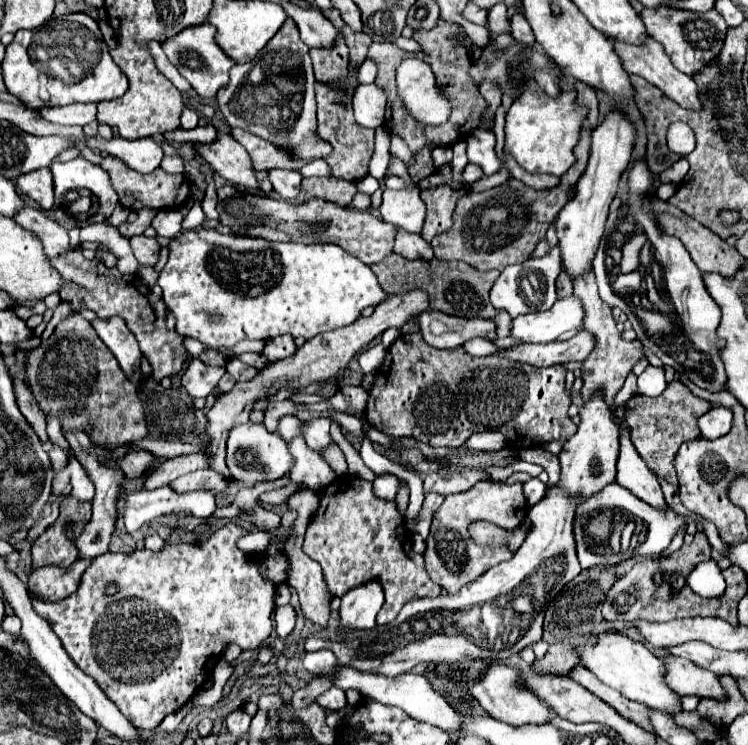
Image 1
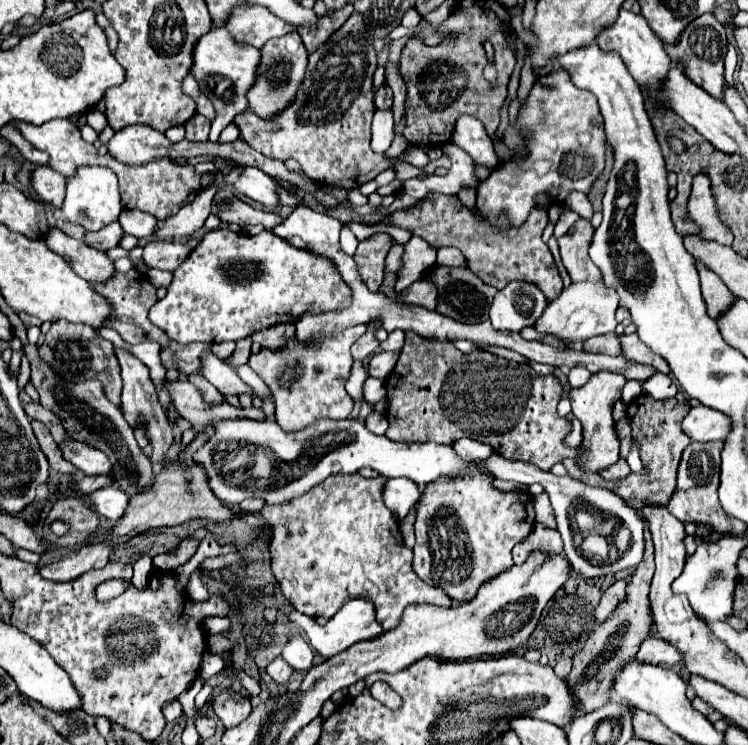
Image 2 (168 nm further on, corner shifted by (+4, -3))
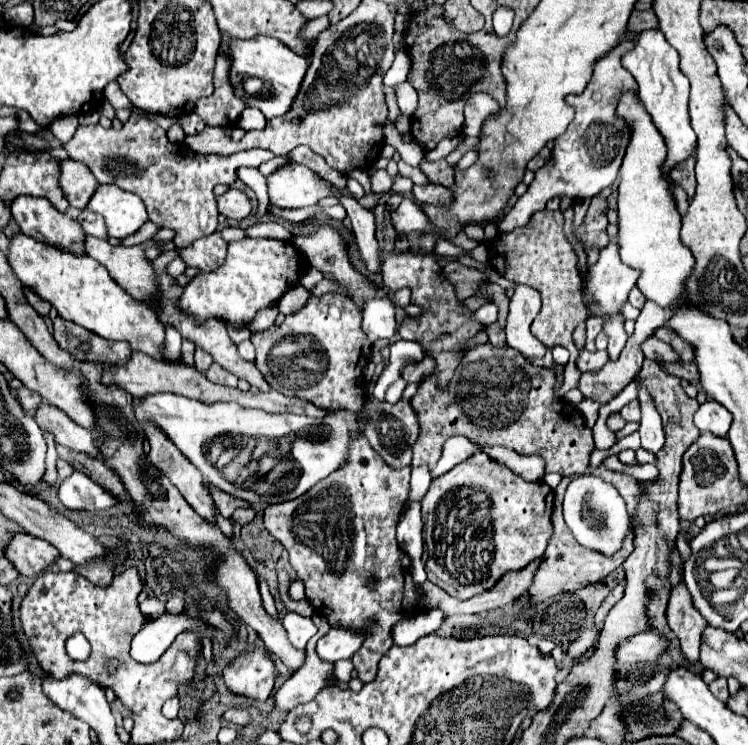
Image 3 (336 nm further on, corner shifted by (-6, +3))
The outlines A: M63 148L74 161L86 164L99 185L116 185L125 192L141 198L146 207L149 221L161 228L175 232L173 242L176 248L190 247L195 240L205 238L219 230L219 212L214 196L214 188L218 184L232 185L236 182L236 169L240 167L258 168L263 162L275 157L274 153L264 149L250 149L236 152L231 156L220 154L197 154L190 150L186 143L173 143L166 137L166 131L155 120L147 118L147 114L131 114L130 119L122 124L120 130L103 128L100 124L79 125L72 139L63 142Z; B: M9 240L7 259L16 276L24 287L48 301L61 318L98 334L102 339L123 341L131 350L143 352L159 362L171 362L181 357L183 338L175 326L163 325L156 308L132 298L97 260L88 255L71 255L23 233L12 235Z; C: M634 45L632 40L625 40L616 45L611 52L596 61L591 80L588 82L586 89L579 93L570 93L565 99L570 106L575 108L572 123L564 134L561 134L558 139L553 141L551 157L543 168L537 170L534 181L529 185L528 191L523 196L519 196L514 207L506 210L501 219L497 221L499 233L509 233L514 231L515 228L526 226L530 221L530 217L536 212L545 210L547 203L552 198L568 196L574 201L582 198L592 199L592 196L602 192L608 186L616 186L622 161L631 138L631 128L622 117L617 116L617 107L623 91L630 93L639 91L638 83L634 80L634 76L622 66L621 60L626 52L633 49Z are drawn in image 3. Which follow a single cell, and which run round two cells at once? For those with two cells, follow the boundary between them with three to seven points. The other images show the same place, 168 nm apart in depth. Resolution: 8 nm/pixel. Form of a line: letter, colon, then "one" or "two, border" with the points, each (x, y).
A: one
B: two, border (166, 326), (164, 328), (163, 353), (166, 359)
C: one

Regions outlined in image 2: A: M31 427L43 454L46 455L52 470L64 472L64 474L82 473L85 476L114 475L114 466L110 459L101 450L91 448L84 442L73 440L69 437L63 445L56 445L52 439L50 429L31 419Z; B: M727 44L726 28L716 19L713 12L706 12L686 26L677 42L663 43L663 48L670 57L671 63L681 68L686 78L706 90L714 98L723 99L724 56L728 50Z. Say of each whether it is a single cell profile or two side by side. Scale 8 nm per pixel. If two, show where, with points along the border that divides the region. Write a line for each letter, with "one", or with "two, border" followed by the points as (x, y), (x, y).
A: two, border (59, 445), (62, 456), (78, 472)
B: one

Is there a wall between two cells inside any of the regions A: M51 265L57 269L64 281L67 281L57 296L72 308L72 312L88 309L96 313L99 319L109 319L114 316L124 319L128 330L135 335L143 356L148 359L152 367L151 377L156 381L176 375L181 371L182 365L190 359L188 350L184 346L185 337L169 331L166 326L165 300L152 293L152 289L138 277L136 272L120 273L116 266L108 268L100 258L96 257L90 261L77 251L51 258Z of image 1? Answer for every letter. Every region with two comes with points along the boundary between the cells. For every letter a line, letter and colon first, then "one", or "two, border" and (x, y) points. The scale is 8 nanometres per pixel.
A: one

